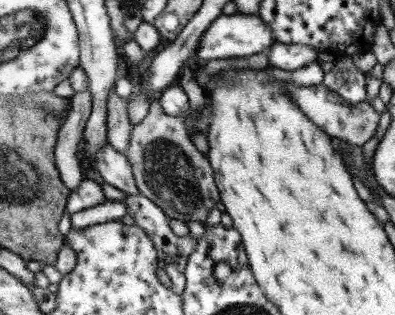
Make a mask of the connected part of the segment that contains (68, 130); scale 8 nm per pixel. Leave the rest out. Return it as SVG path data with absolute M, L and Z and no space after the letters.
M87 89L87 92L77 93L72 98L72 107L64 117L58 142L56 143L56 166L60 171L62 180L66 186L73 189L79 189L85 173L81 169L79 163L79 143L84 139L84 131L90 115L92 114L92 93Z

